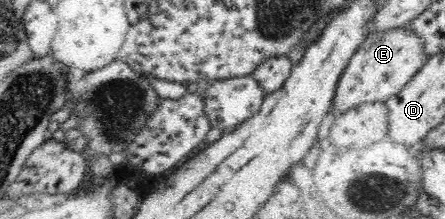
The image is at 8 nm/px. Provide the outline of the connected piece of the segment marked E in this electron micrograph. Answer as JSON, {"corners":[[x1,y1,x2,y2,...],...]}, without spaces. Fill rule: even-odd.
{"corners":[[408,23,368,35,342,72,332,100,330,118,357,104,384,102,389,96,398,94,422,70,429,56,422,35,418,35]]}

